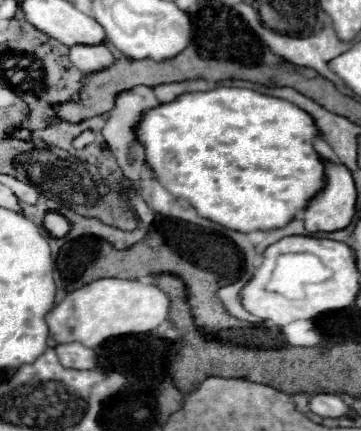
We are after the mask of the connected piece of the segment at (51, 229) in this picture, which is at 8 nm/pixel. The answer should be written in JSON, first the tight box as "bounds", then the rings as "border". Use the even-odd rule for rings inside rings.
{"bounds":[44,213,66,237],"border":[[[46,213],[44,227],[52,237],[64,237],[66,235],[66,217],[60,213]]]}

